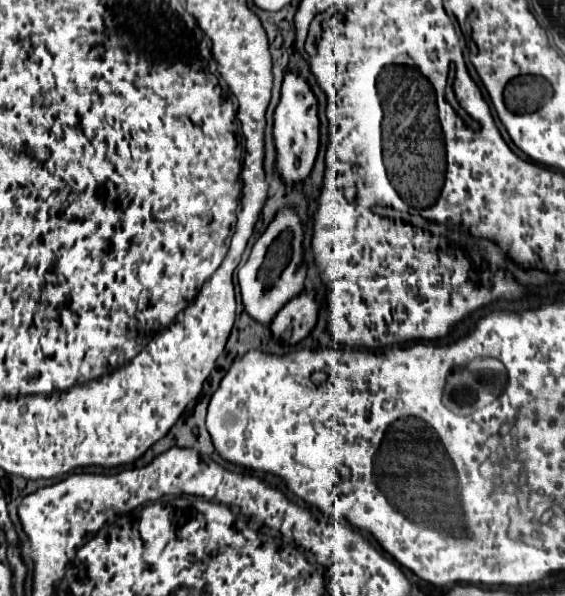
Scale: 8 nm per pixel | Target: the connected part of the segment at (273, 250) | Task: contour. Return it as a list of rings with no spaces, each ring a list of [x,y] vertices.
[[[281,209],[269,223],[267,231],[257,239],[247,263],[239,269],[241,299],[247,315],[263,325],[269,325],[281,307],[297,297],[305,285],[303,265],[303,225],[293,209]]]

